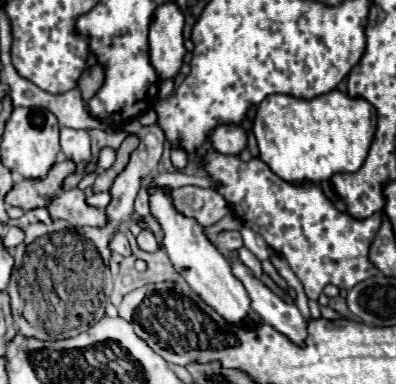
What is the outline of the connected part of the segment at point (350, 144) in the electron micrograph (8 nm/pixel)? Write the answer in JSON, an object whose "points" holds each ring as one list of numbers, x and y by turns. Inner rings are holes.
{"points":[[329,91,313,99,297,99,291,95,269,95,257,107,253,133,259,145,259,159,265,161,275,175,289,183,313,181,321,183,331,179,335,173,353,173,363,165,369,145,375,135,377,111,365,99,353,99,343,91]]}

